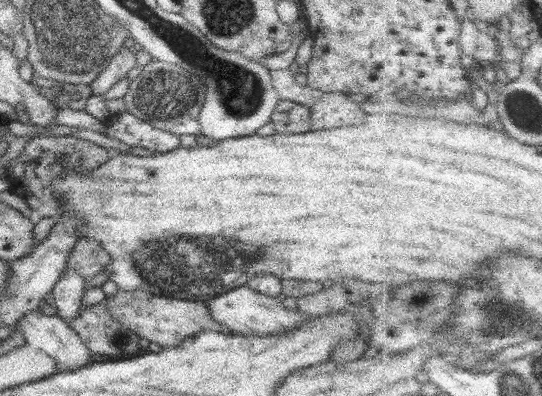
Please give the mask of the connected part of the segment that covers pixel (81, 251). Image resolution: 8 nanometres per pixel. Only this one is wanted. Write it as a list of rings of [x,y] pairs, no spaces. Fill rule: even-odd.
[[[77,238],[66,259],[65,272],[71,271],[83,281],[88,281],[104,268],[108,254],[100,248],[96,240]]]

